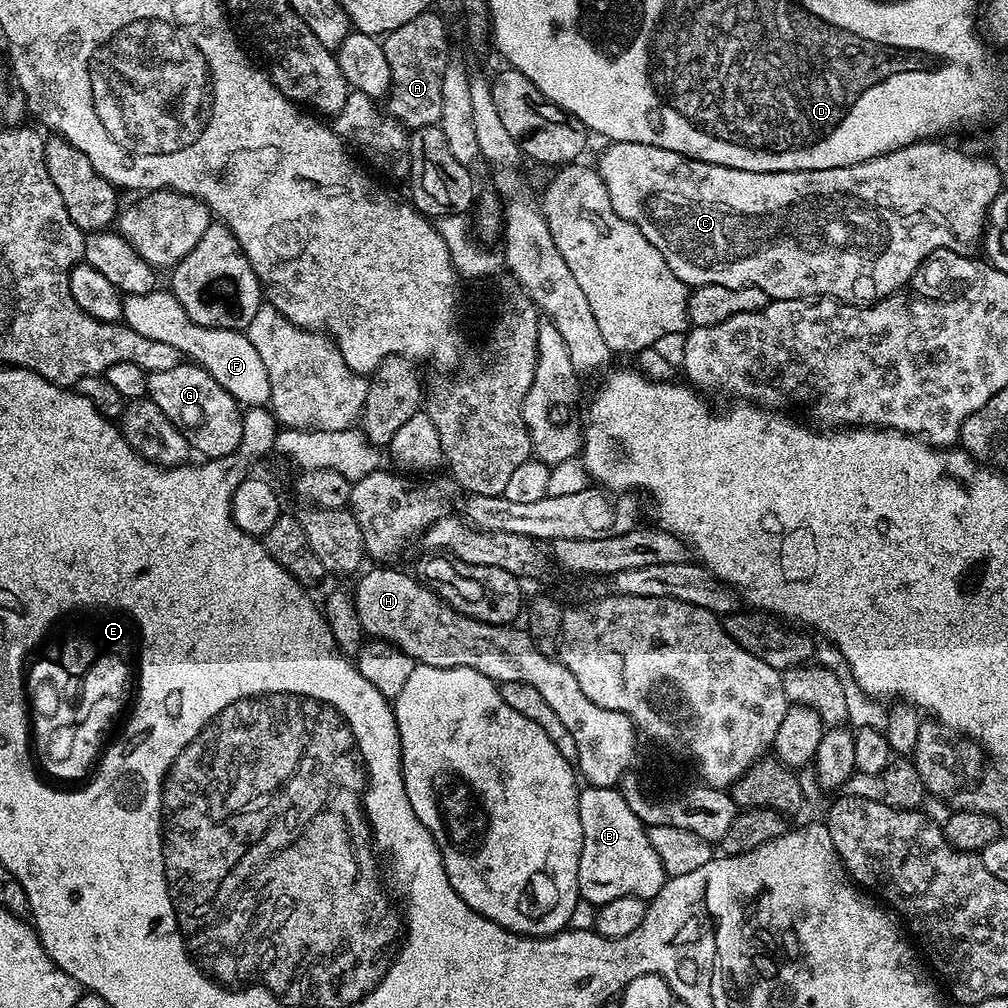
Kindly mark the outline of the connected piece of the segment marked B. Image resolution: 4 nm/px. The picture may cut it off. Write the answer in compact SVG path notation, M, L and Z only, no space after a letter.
M581 787L578 818L582 822L582 858L578 862L580 899L589 900L593 906L614 902L614 898L623 896L636 896L639 900L651 902L658 894L658 890L662 890L666 879L662 858L658 858L658 850L654 850L650 842L648 828L640 821L638 814L634 814L634 810L626 806L626 798L622 798L619 787Z

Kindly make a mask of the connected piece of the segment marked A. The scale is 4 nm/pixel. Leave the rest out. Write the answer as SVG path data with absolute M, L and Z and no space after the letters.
M429 10L410 18L406 26L398 26L398 30L389 32L383 37L384 53L386 54L386 66L390 66L390 78L392 83L386 97L387 115L405 128L425 128L431 124L439 125L442 118L442 74L446 74L446 66L450 59L448 53L448 28L444 25L442 17L436 10Z

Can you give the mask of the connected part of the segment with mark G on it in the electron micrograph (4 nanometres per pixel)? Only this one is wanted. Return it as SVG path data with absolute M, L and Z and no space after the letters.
M181 362L161 372L149 372L147 399L153 400L158 410L170 418L173 426L183 432L189 445L201 452L201 457L232 456L243 441L246 420L240 417L241 405L197 364Z

